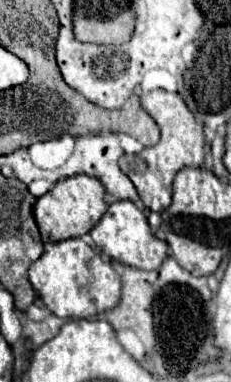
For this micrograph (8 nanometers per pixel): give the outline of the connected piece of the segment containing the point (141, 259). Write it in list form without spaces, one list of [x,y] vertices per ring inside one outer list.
[[[115,201],[113,205],[109,205],[107,213],[91,229],[91,239],[95,241],[97,249],[103,255],[133,269],[159,269],[167,259],[167,249],[169,249],[165,241],[153,235],[147,217],[131,201]]]

